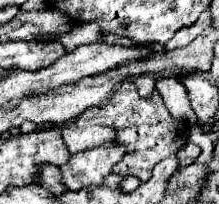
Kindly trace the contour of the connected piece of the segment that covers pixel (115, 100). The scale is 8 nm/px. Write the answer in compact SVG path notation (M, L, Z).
M124 82L100 106L110 110L110 116L114 120L114 126L110 126L110 128L114 128L118 132L116 142L126 146L124 160L120 160L114 166L114 172L120 174L120 176L134 174L142 182L148 182L148 178L152 176L154 166L162 158L166 158L168 154L178 152L188 140L188 124L184 120L176 120L176 118L170 116L170 112L166 110L166 106L164 106L158 92L154 92L150 98L140 98L136 86L132 82Z

